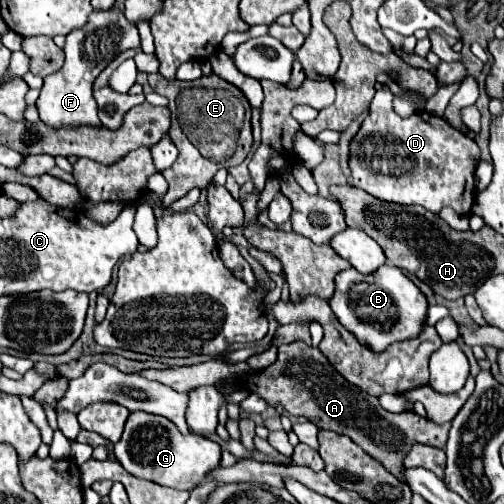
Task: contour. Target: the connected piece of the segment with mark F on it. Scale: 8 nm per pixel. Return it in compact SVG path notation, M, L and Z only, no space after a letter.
M111 7L107 11L93 11L83 29L77 29L67 35L63 47L65 65L57 73L45 77L41 97L37 99L41 121L45 121L45 125L53 129L77 125L103 127L97 115L97 103L93 101L93 81L121 51L129 47L139 47L139 43L141 41L137 27L131 25L119 9Z

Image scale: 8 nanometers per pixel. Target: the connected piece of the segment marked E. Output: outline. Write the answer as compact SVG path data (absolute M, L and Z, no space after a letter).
M151 73L149 85L153 87L153 91L169 99L169 135L179 149L177 161L163 171L163 177L169 183L169 191L161 197L161 201L167 207L169 203L181 199L193 187L207 189L209 181L219 169L231 167L233 163L243 163L243 159L251 151L251 129L243 131L243 125L251 125L251 105L235 85L225 83L215 73L203 75L195 81L169 81L159 73Z

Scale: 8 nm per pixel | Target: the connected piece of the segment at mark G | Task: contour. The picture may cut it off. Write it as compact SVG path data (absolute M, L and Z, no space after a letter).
M141 411L129 415L123 437L115 443L113 451L117 461L131 475L183 491L195 489L197 483L205 481L209 473L221 463L221 445L217 445L215 441L195 433L181 435L173 421Z

